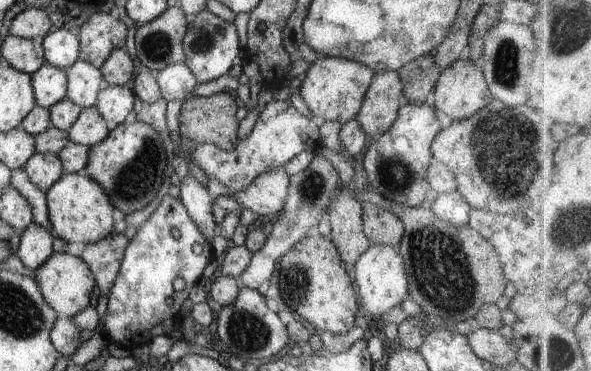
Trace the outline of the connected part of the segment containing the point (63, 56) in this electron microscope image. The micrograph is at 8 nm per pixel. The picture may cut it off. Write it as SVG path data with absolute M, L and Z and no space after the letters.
M54 28L40 39L44 47L45 62L66 70L79 58L79 40L64 28Z

